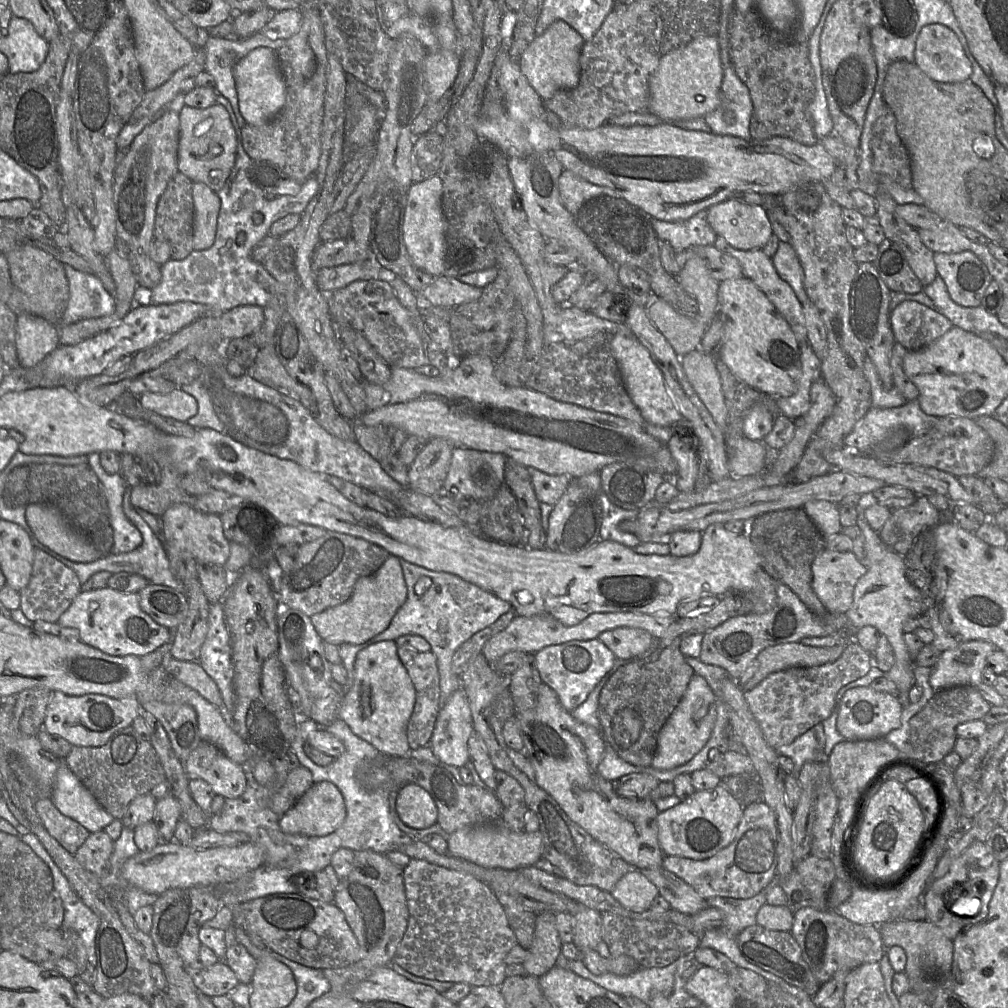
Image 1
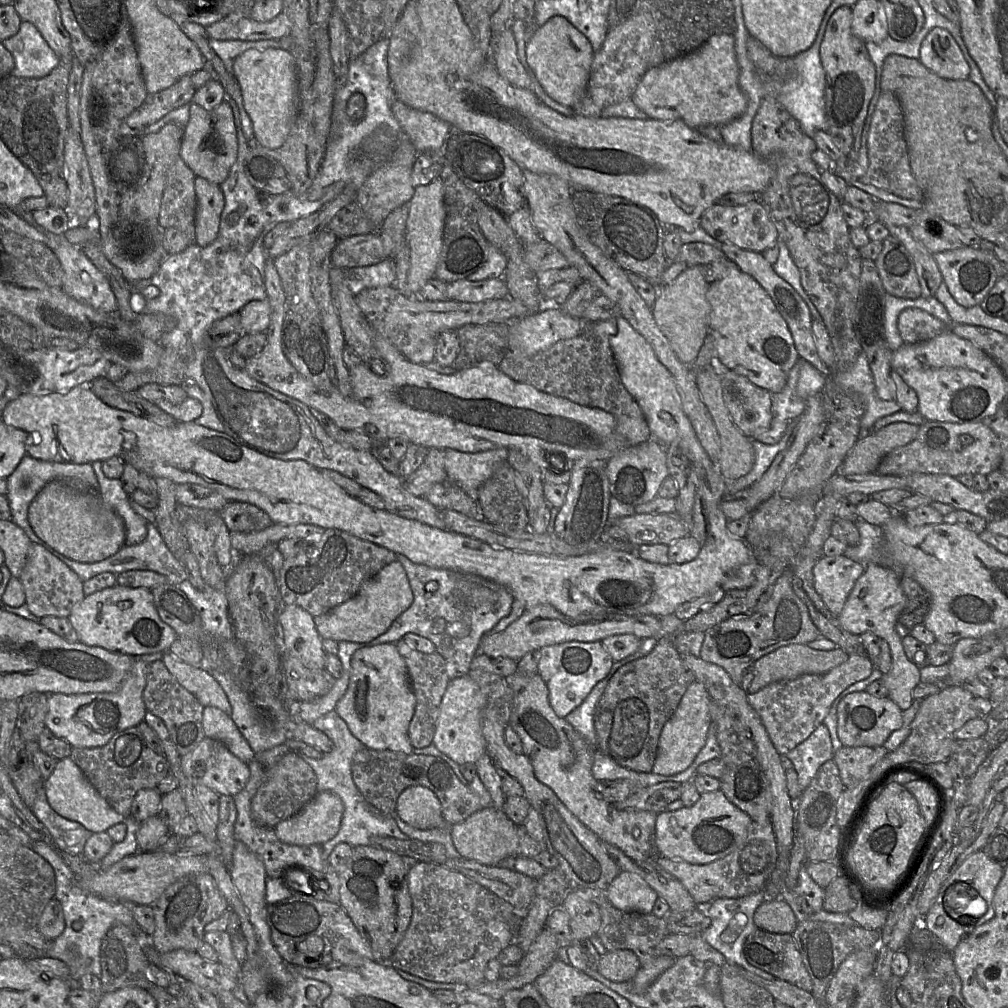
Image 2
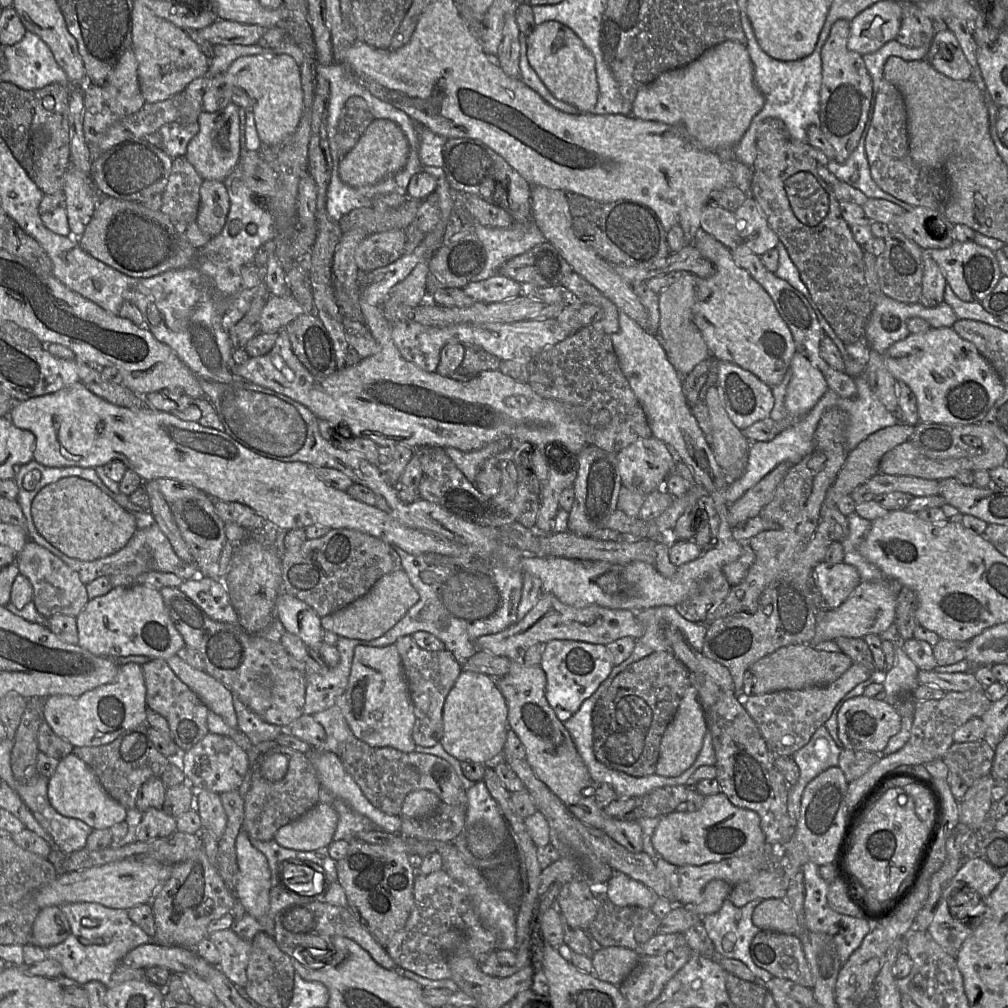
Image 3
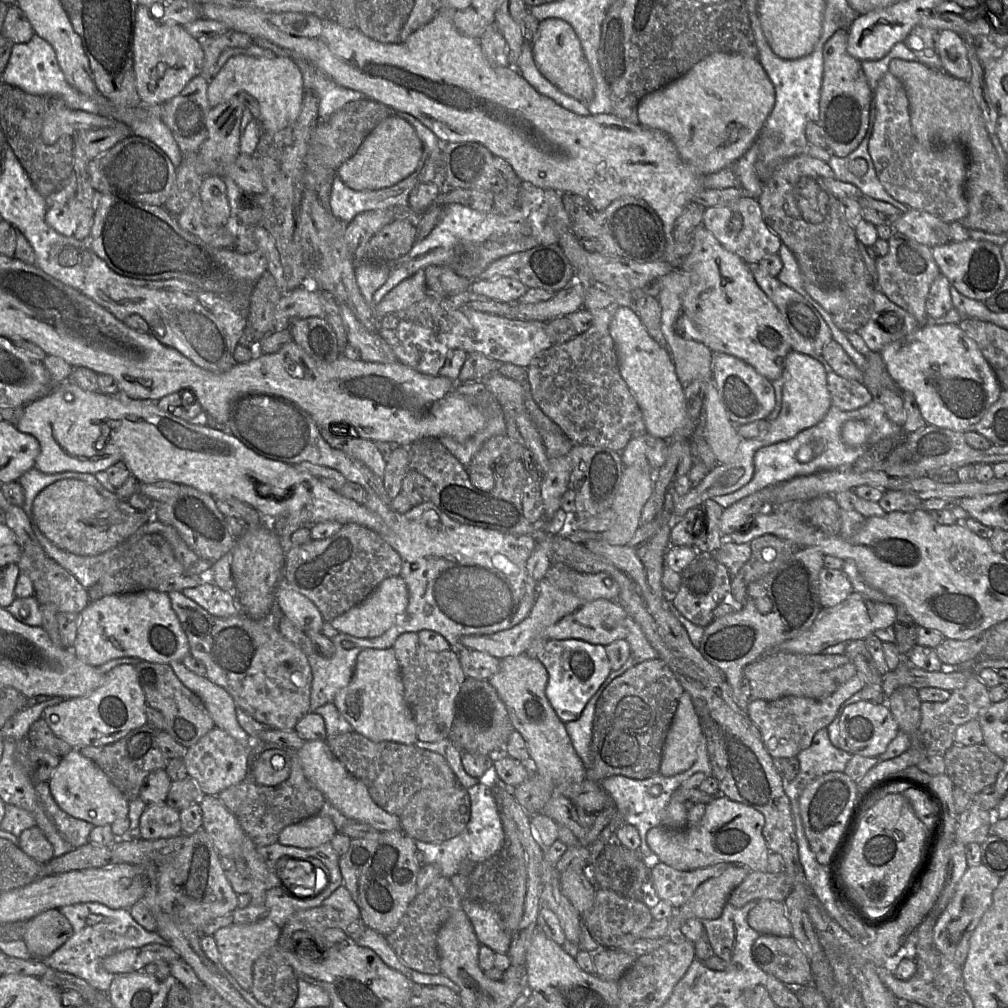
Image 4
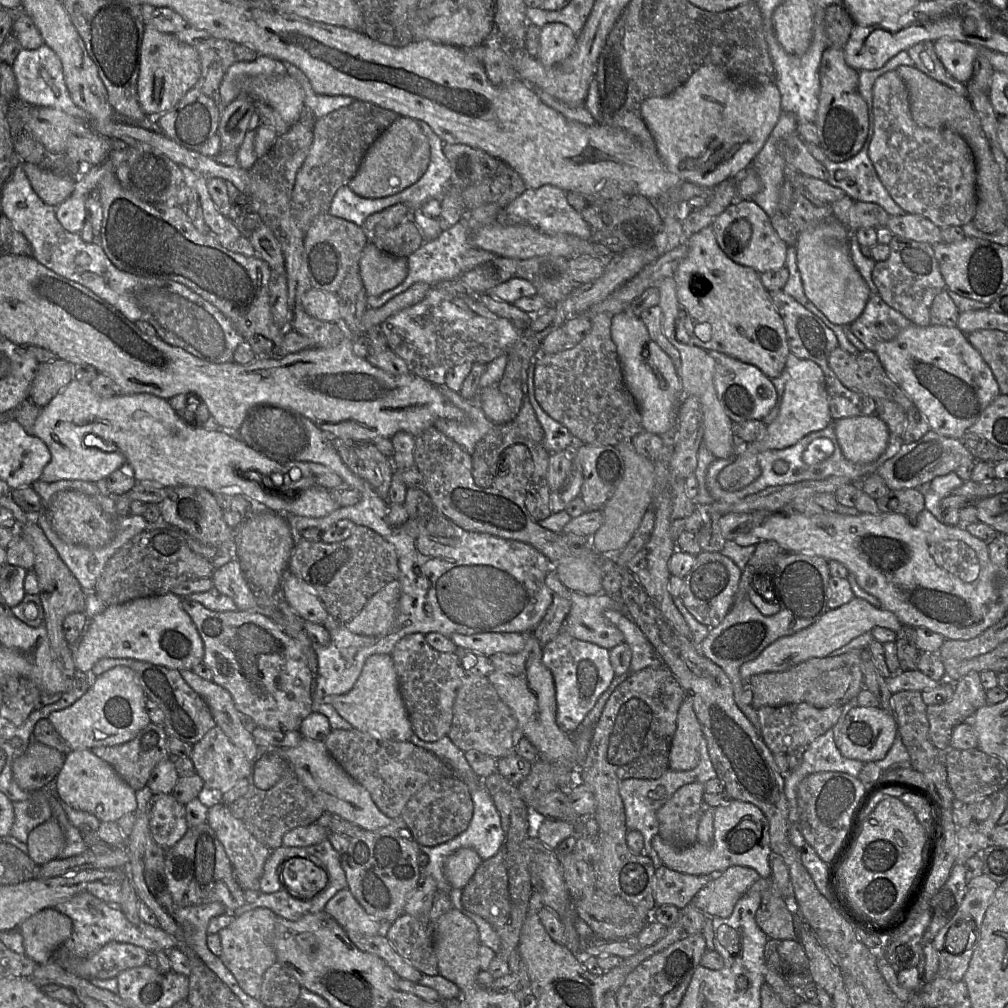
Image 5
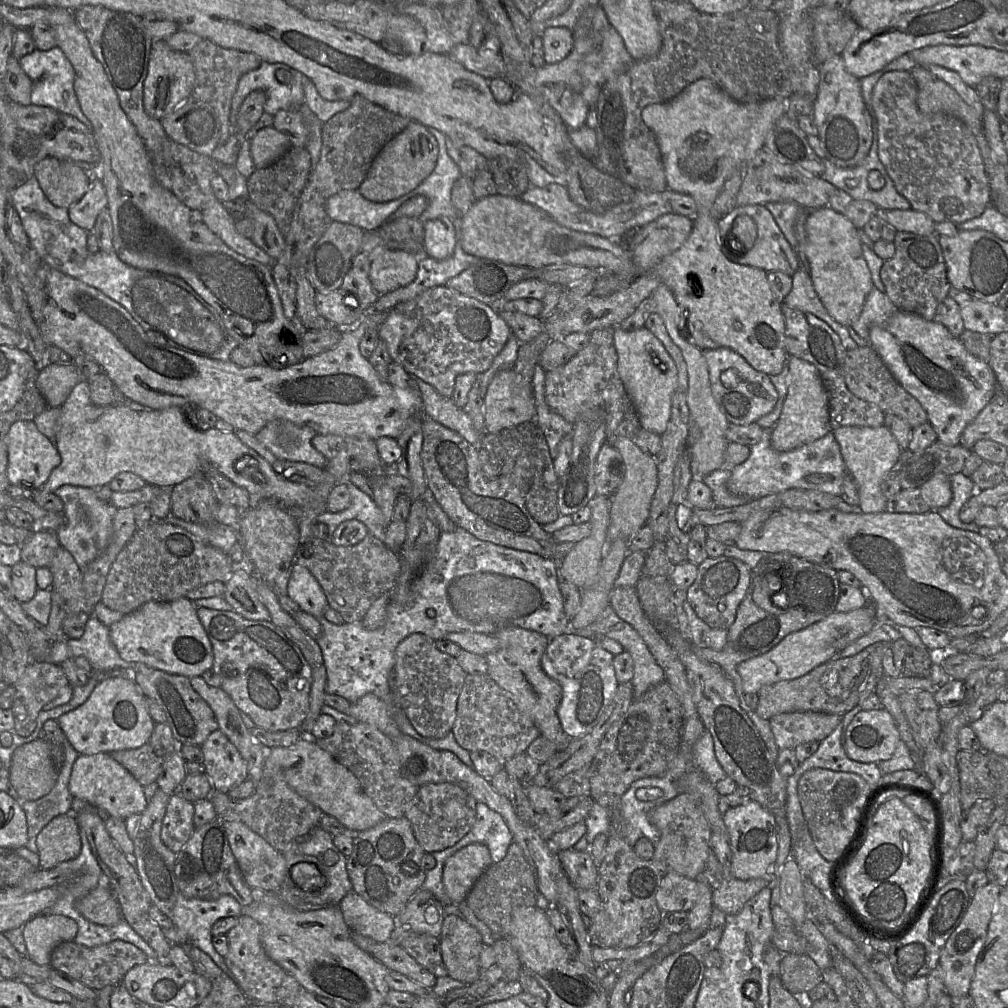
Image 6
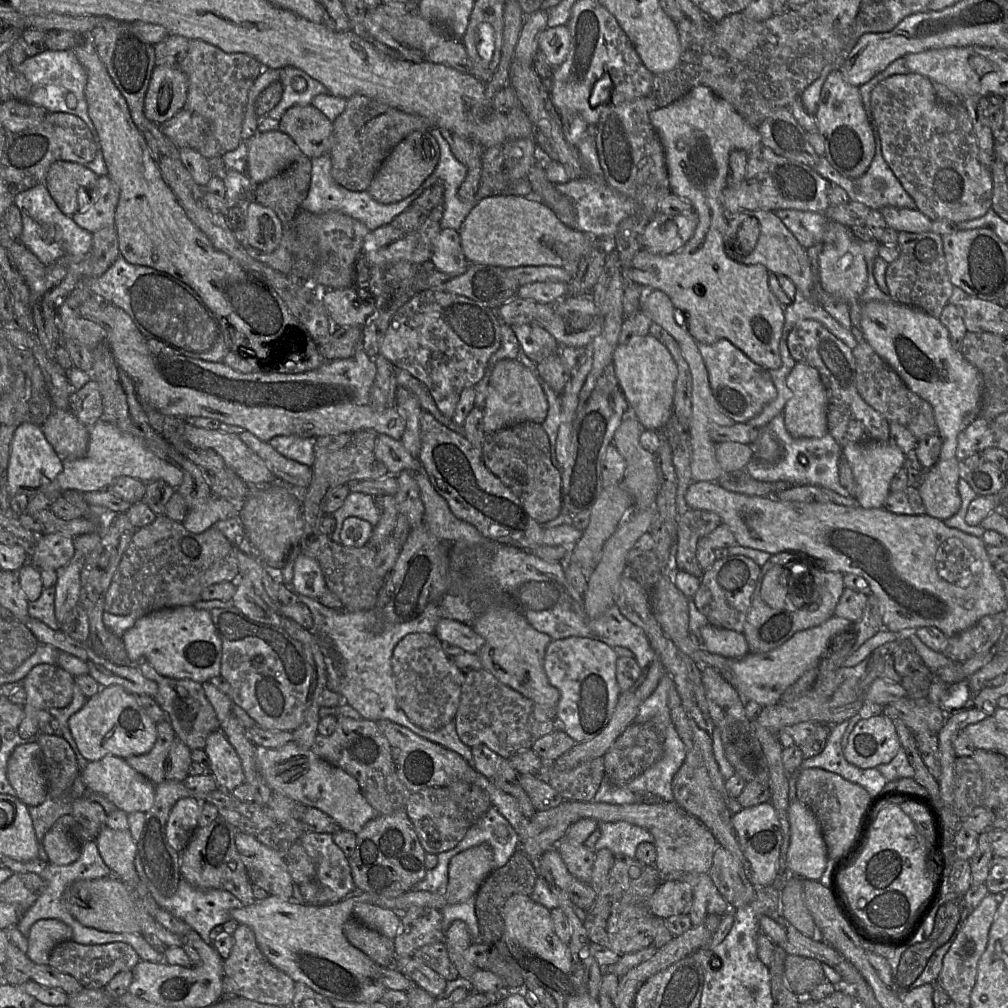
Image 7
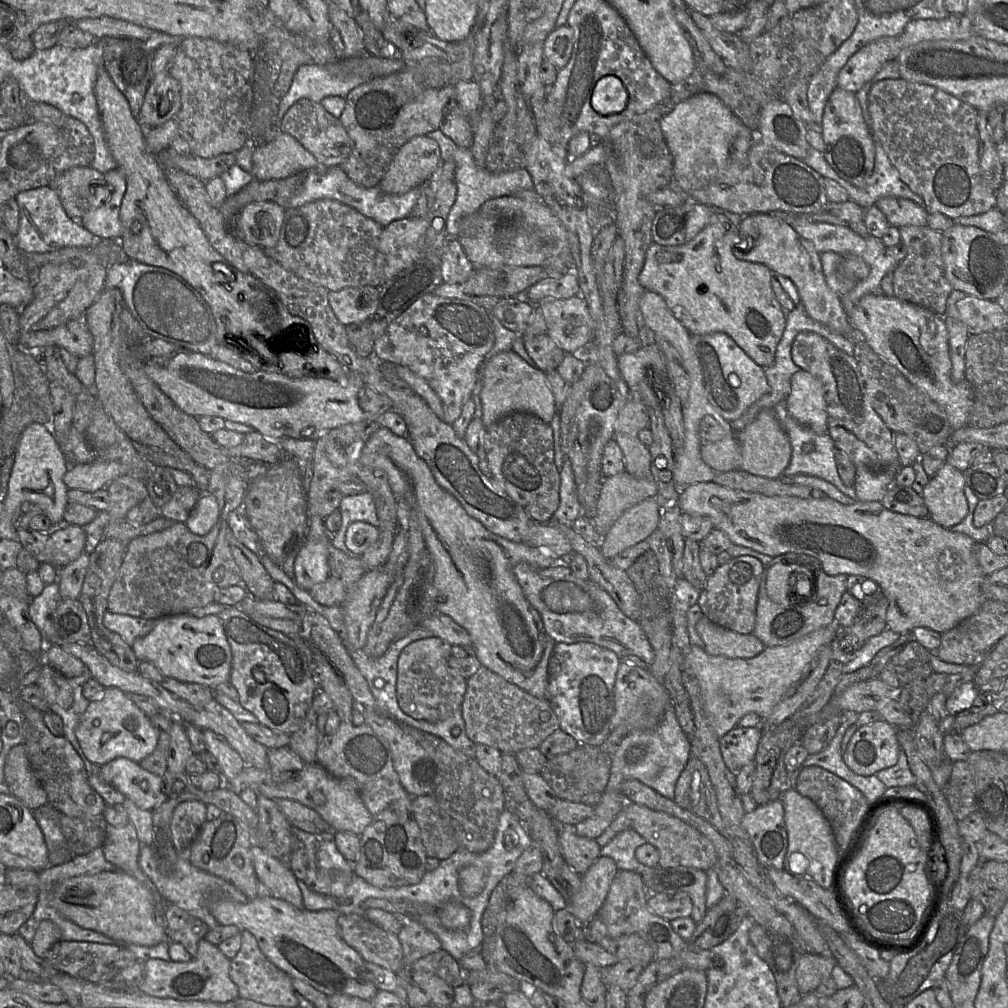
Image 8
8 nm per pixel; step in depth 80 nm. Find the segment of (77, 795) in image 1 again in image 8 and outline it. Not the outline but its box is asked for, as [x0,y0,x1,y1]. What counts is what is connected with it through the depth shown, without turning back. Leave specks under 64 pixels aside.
[98,758,163,811]

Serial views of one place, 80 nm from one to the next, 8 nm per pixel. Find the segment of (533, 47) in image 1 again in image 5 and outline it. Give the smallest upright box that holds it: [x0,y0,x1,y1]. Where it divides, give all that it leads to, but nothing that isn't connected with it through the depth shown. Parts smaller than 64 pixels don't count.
[538,23,578,67]

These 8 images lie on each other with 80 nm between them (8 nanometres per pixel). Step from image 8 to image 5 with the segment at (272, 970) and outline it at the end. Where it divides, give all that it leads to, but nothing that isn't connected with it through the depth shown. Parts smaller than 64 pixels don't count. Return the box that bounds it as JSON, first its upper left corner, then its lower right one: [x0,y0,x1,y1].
[218,908,277,1000]

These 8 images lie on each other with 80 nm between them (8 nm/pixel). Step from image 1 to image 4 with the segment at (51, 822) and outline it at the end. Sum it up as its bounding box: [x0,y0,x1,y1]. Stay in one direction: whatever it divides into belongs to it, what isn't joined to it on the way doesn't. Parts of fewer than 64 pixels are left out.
[34,782,94,848]

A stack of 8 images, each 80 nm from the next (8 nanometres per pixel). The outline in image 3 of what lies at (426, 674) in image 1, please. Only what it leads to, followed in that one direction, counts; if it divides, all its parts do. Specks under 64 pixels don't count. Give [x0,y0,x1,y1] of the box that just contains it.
[395,635,462,747]

